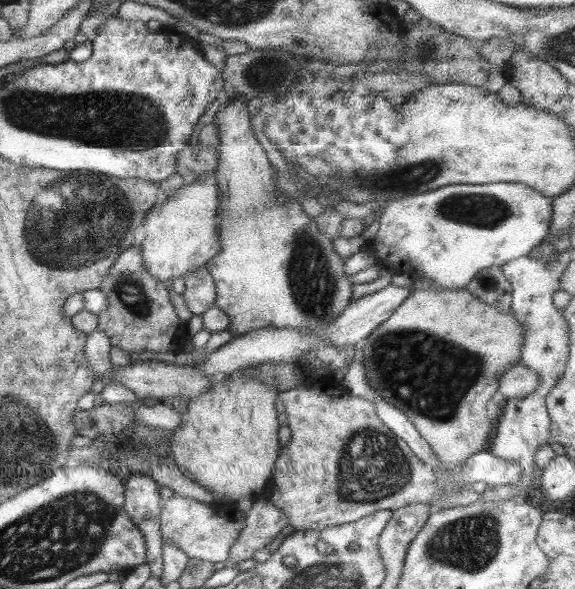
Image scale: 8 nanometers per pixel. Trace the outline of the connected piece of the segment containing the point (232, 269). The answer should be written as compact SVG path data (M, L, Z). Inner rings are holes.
M232 100L228 104L222 105L220 110L216 113L214 123L216 123L216 129L218 129L218 145L216 146L216 153L218 153L218 167L215 169L216 183L218 183L218 209L220 209L220 222L218 222L218 233L220 233L220 252L210 259L205 267L212 275L215 284L215 300L214 307L220 308L220 310L226 312L230 317L230 324L228 324L227 330L232 334L232 338L238 335L246 334L248 331L255 331L260 328L296 328L300 329L300 333L310 333L310 331L324 331L324 325L334 321L336 317L340 316L340 313L346 309L348 303L352 301L352 285L353 282L348 280L348 276L344 274L344 261L339 254L334 252L333 240L324 236L318 228L316 228L316 222L313 218L310 218L308 214L302 209L299 203L292 203L292 200L288 196L284 196L280 190L278 190L278 175L275 174L275 168L271 166L266 151L262 148L262 145L256 139L256 135L252 129L250 123L250 114L246 110L246 104L242 100Z

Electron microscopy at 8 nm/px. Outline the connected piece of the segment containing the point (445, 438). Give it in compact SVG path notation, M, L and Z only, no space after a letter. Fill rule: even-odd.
M413 288L402 304L366 336L362 360L370 385L391 406L412 421L430 451L444 464L446 474L454 474L466 458L489 448L492 432L489 404L494 401L501 377L520 364L524 327L510 313L482 302L468 289L444 290Z

